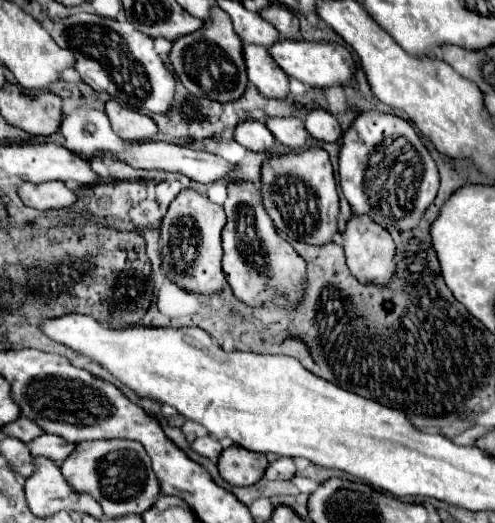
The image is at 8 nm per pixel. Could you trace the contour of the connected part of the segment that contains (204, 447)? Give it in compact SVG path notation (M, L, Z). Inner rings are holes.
M203 436L203 438L195 438L195 442L191 444L191 448L201 454L201 456L207 456L207 458L217 458L221 454L221 444L211 438L211 436Z

